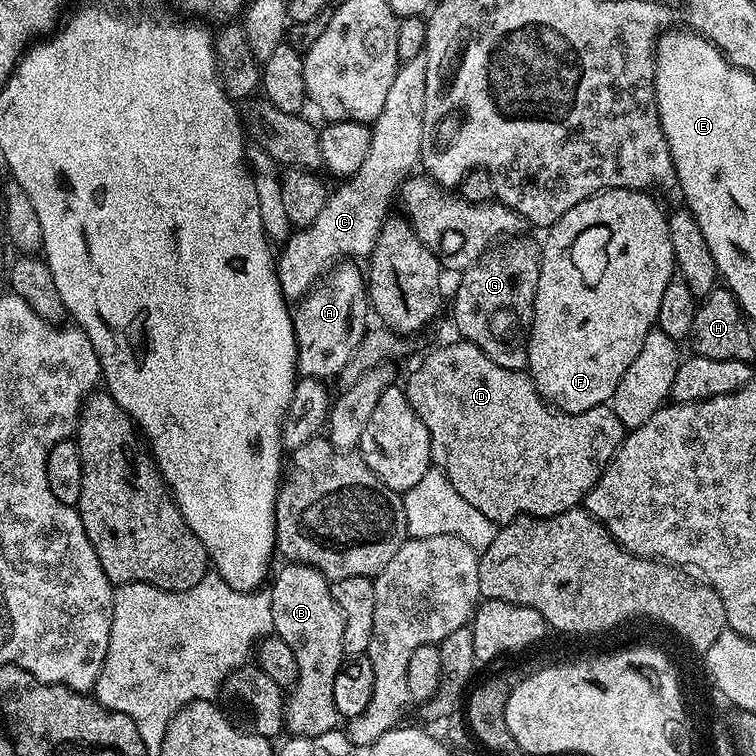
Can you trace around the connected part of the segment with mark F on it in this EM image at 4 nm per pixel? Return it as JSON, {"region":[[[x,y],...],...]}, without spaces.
{"region":[[[605,188],[604,191],[578,202],[558,222],[554,222],[547,229],[545,240],[542,240],[540,254],[540,277],[538,290],[534,298],[534,314],[532,315],[532,331],[528,338],[528,363],[526,371],[531,376],[534,386],[540,392],[541,398],[551,407],[562,412],[585,412],[599,404],[608,404],[614,390],[618,390],[618,382],[622,382],[622,374],[630,370],[634,358],[638,358],[638,350],[642,350],[642,342],[646,342],[646,334],[650,334],[656,327],[658,306],[662,306],[662,293],[666,286],[674,279],[676,259],[672,235],[668,229],[668,218],[665,209],[660,209],[651,200],[649,193],[635,188]]]}

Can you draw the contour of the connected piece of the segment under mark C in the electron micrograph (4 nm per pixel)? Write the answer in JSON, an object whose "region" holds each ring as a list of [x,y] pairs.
{"region":[[[421,54],[401,63],[394,82],[386,94],[382,114],[372,121],[370,150],[366,162],[349,177],[340,189],[329,195],[322,214],[308,228],[289,235],[278,252],[276,273],[284,299],[299,302],[316,287],[318,281],[345,258],[371,256],[380,228],[389,215],[388,203],[393,203],[398,189],[420,164],[422,150],[422,114],[426,114],[426,58]]]}

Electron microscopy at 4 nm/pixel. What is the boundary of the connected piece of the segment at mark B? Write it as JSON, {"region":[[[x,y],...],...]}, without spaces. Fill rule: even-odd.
{"region":[[[288,562],[285,568],[275,576],[270,584],[272,594],[272,627],[275,635],[293,648],[298,662],[297,682],[286,696],[284,706],[284,723],[287,731],[294,736],[317,736],[337,731],[336,720],[341,719],[340,711],[334,706],[334,678],[340,665],[344,663],[344,647],[342,646],[342,610],[338,610],[338,602],[332,597],[332,586],[329,577],[321,569],[311,568],[309,564]]]}

